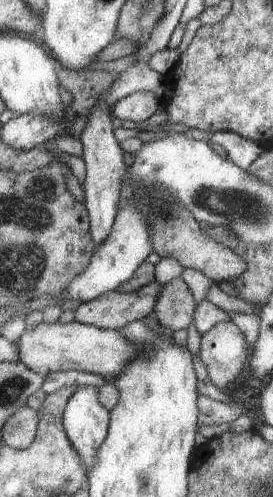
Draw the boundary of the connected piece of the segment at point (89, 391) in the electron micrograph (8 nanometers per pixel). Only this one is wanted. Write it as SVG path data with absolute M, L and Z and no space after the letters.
M98 387L78 388L64 412L64 428L83 457L87 476L99 464L99 448L107 440L110 422L110 409L101 404Z

